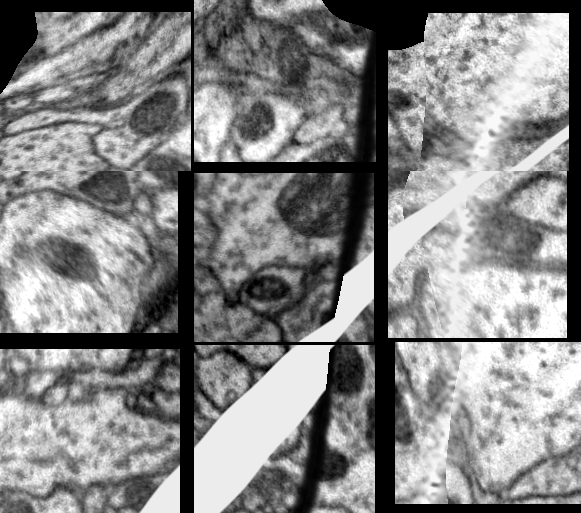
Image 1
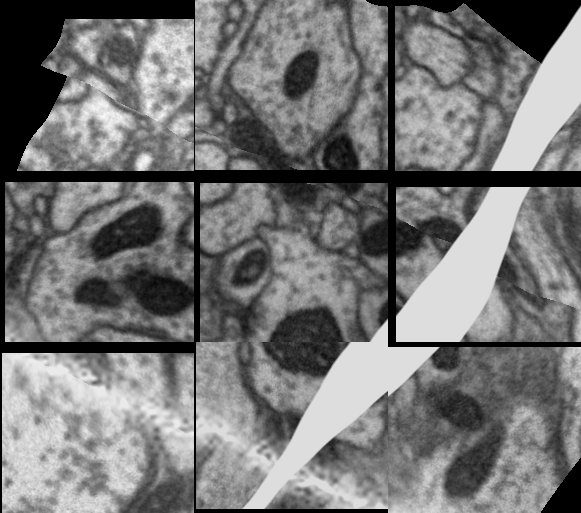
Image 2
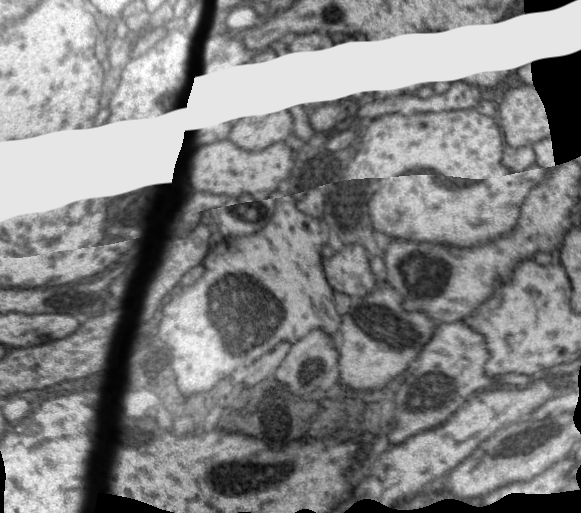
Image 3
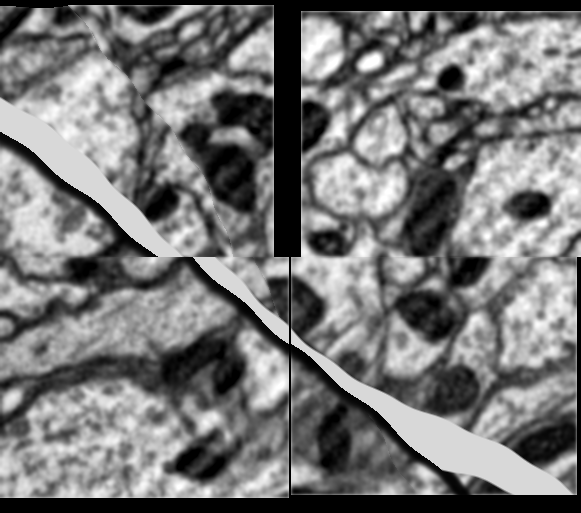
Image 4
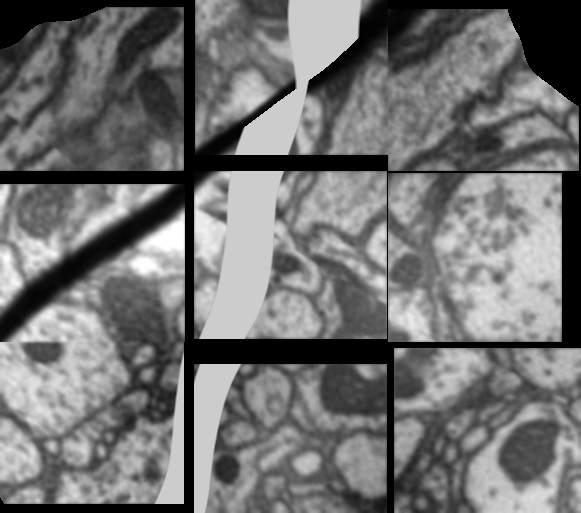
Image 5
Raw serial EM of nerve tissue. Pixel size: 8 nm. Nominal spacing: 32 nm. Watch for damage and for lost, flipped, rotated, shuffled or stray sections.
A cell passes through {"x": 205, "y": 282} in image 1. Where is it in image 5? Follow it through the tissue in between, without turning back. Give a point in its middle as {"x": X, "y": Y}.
{"x": 173, "y": 292}

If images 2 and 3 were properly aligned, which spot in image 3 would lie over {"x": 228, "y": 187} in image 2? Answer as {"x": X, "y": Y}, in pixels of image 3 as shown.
{"x": 260, "y": 147}

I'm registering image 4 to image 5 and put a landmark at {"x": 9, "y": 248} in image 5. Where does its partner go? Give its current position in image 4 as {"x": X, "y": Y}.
{"x": 497, "y": 368}

